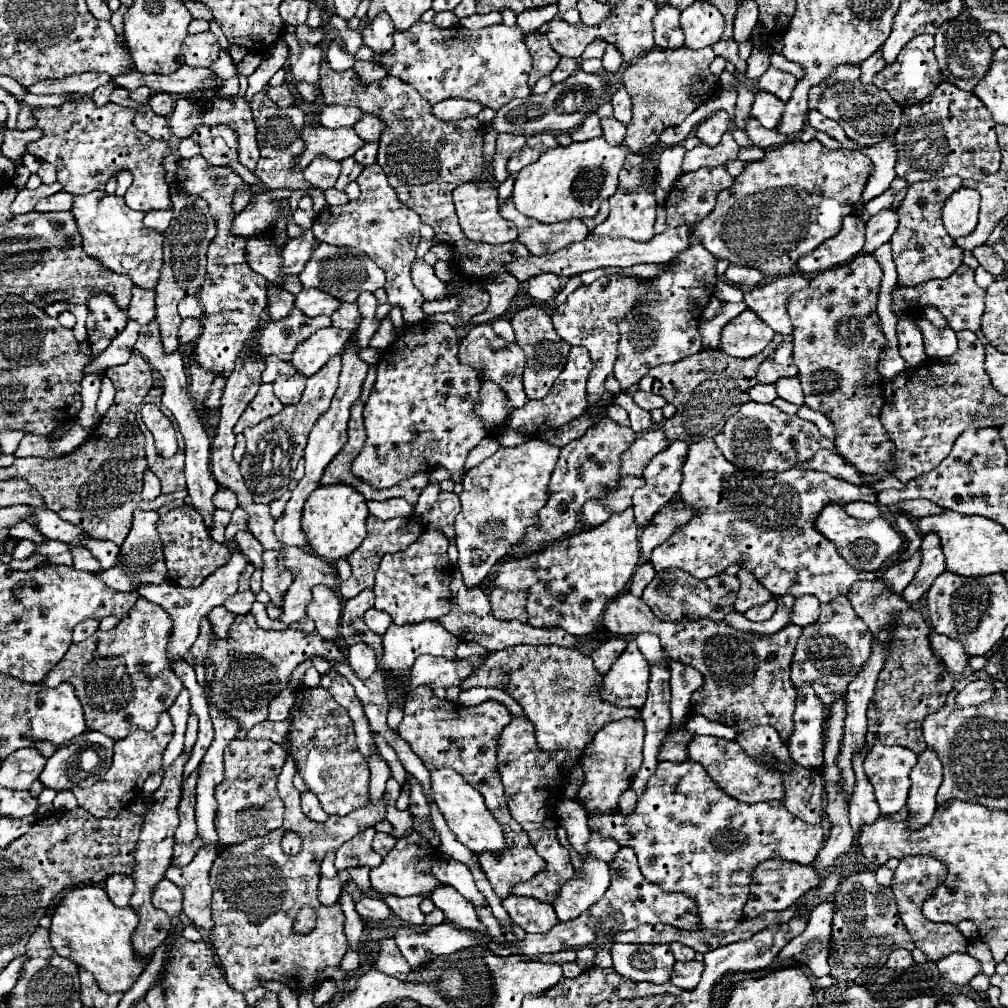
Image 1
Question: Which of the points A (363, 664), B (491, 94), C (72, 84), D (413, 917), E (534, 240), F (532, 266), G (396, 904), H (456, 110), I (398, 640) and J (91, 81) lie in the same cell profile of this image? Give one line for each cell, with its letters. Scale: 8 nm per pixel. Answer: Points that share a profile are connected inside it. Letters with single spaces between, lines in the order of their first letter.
A
B
C J
D G
E
F
H
I

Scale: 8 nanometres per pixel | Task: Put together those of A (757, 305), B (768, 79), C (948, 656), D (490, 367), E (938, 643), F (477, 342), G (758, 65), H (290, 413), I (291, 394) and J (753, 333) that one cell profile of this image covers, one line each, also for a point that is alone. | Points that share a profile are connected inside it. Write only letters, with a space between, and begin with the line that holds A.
A
B
C E
D F
G
H
I
J

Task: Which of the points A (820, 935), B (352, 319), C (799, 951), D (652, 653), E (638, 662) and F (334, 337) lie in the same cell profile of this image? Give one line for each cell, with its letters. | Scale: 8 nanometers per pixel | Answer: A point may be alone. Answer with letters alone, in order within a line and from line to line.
A C
B
D
E
F

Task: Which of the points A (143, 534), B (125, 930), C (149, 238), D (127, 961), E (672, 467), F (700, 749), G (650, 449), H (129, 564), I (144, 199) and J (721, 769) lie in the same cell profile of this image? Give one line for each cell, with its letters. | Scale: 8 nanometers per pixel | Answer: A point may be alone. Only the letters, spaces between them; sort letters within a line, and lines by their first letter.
A H
B D
C
E
F J
G
I

